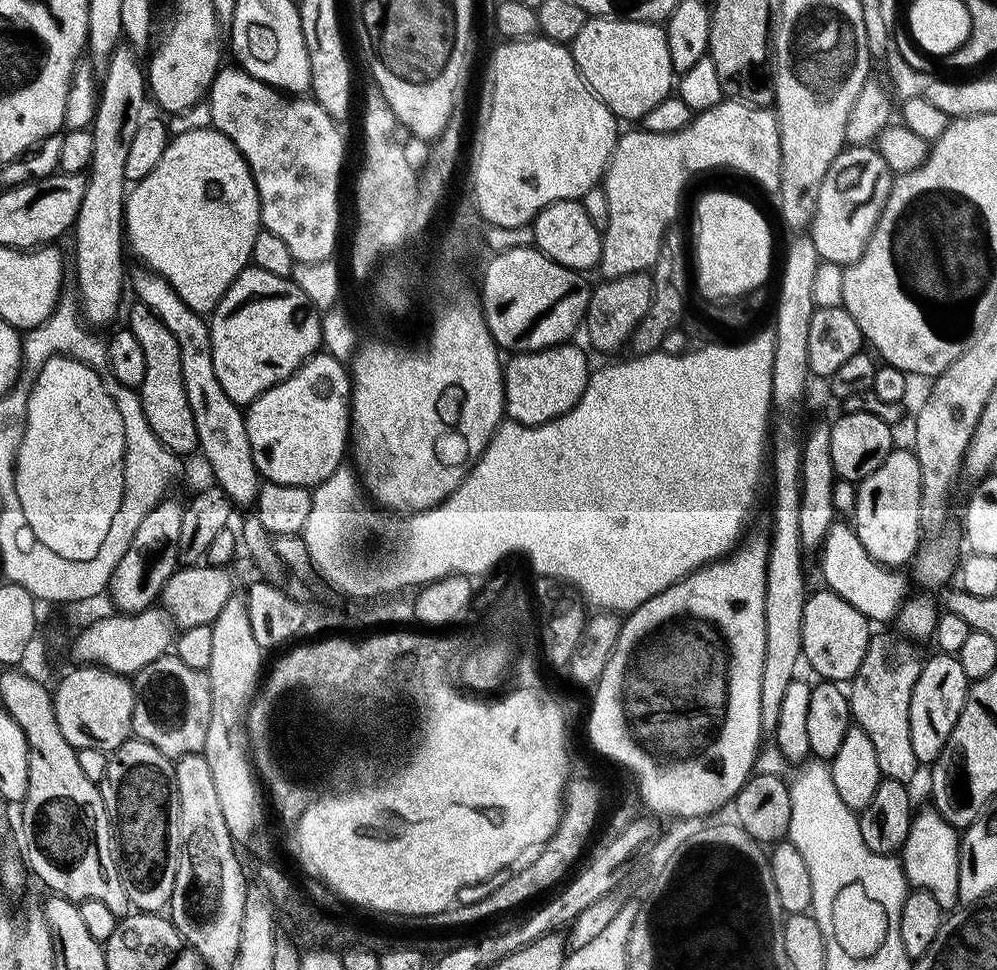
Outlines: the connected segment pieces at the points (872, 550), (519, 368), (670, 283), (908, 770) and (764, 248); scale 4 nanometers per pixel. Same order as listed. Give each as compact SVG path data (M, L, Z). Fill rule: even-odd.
M893 449L878 470L857 483L852 518L856 537L872 560L887 568L900 568L913 561L922 542L921 467L911 449Z
M565 342L563 344L556 344L552 348L544 348L541 352L522 352L511 357L512 361L507 361L504 364L504 406L507 415L511 417L515 423L535 426L537 424L546 424L550 420L556 419L557 416L566 415L569 410L582 398L582 394L588 385L588 377L590 375L590 367L588 368L588 356L580 348L575 348L575 343Z
M673 226L664 235L664 244L660 248L660 257L656 267L651 269L652 305L647 314L640 319L640 325L634 330L630 341L631 351L638 356L647 352L659 352L662 349L662 338L681 327L680 319L684 316L684 307L688 304L688 284L690 288L690 256L684 253L684 236Z
M873 635L866 658L862 658L858 674L850 681L848 703L855 727L866 730L866 738L870 738L874 745L881 777L908 784L915 778L916 771L922 768L910 738L911 695L914 694L922 664L920 660L900 660L899 654L892 649L895 644L892 636Z
M708 192L696 204L696 256L694 252L694 284L700 287L704 296L709 296L709 301L727 300L729 296L745 296L765 283L768 271L772 268L772 232L768 229L768 220L744 196L735 196L732 192Z

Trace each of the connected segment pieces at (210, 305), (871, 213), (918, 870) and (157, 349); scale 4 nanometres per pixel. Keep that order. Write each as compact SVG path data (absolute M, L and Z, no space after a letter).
M214 127L190 130L189 133L178 134L169 139L166 146L166 154L162 154L162 159L158 161L158 166L146 174L146 178L135 181L131 185L124 201L124 230L126 233L126 244L134 255L138 256L145 264L166 278L172 288L190 306L190 310L201 314L210 314L216 309L216 303L226 294L226 290L238 278L238 274L249 267L252 251L254 250L254 240L262 230L260 223L260 198L256 189L256 180L252 177L252 171L248 169L248 163L244 161L244 156L234 146L234 142L226 134L222 134Z
M848 146L839 152L826 174L818 194L816 215L812 218L810 235L821 261L847 266L853 264L866 250L872 231L878 226L884 204L894 183L894 173L888 168L886 159L872 146Z
M927 806L915 813L908 837L898 853L900 865L904 868L904 877L913 889L928 891L944 910L957 907L958 874L960 873L960 837L961 833L935 806Z
M139 302L133 303L133 305L126 328L127 331L134 334L134 338L138 338L138 342L142 346L142 354L146 354L146 378L142 378L138 389L140 405L144 411L146 422L150 426L150 430L154 430L157 438L170 451L177 454L192 451L195 453L198 448L195 424L191 414L190 402L187 401L186 386L182 382L182 362L178 356L178 342L174 340L174 334L170 334L170 330L166 330L166 326L162 326L162 322L146 305Z

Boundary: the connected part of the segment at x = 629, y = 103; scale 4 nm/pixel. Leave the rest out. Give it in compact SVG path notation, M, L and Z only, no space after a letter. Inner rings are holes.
M593 16L584 23L582 30L578 30L578 38L572 40L570 51L585 84L612 111L612 115L621 121L643 121L644 116L650 114L650 110L654 110L654 106L658 106L658 102L665 100L673 91L674 73L670 62L668 34L659 23L612 16Z

